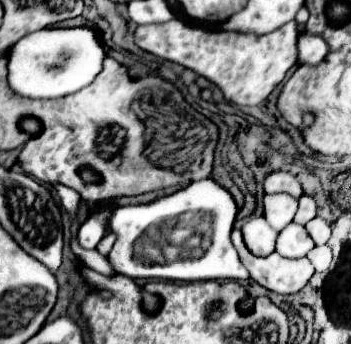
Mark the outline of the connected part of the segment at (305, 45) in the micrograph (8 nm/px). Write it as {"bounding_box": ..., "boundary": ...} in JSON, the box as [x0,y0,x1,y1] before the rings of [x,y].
{"bounding_box":[298,35,328,63],"boundary":[[[300,35],[298,39],[298,61],[300,63],[320,63],[324,55],[328,53],[328,47],[322,37],[316,35]]]}

